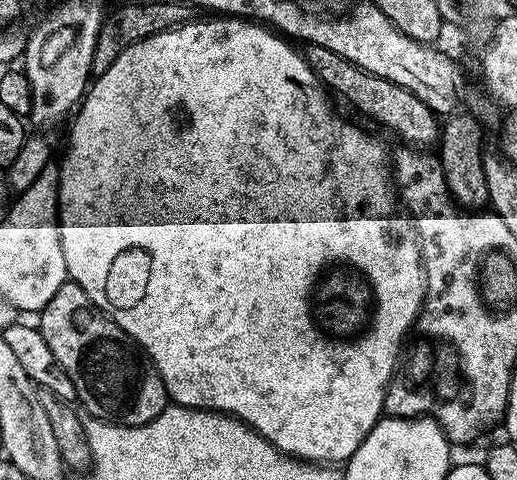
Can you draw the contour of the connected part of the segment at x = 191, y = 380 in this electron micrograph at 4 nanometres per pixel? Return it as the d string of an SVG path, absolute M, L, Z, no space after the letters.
M210 16L207 22L191 20L183 26L175 26L168 32L160 32L156 36L148 36L132 48L128 48L108 68L108 72L97 75L92 85L87 89L76 113L74 123L70 126L70 139L66 142L66 155L60 161L58 171L58 227L60 228L60 244L64 248L64 264L69 281L80 284L84 292L110 319L122 329L127 336L145 350L154 367L164 380L169 401L187 406L193 410L217 410L219 414L229 414L231 418L239 418L256 431L264 440L272 443L281 454L289 454L291 458L300 458L304 462L315 464L345 464L360 448L364 436L372 432L372 428L383 417L386 404L386 390L396 374L394 361L403 353L402 341L406 333L417 323L423 309L426 297L426 276L422 269L422 247L418 240L415 227L408 221L402 221L399 226L394 219L394 198L396 202L396 183L392 177L392 154L378 138L365 134L358 126L345 122L334 111L330 103L331 95L322 81L312 72L305 57L293 50L291 43L283 35L245 18L229 16Z

